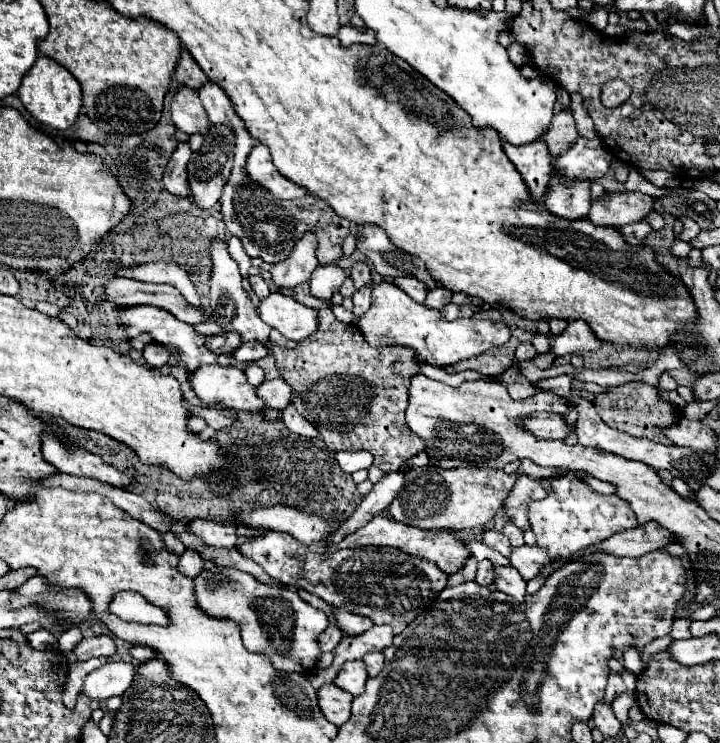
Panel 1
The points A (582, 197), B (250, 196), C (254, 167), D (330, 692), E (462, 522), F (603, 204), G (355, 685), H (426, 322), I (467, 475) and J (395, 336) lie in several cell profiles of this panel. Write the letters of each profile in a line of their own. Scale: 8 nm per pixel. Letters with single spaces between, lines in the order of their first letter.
A
B
C
D
E I
F
G
H J

